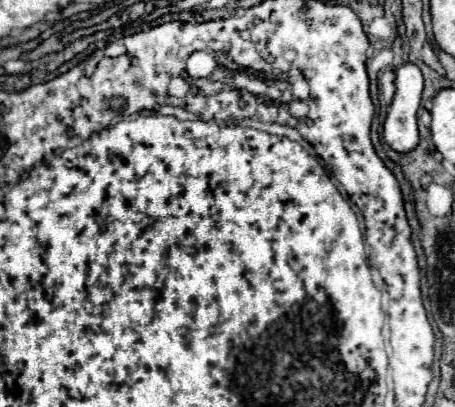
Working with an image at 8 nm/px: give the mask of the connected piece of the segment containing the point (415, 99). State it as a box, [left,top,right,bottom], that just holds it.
[383,64,423,152]

